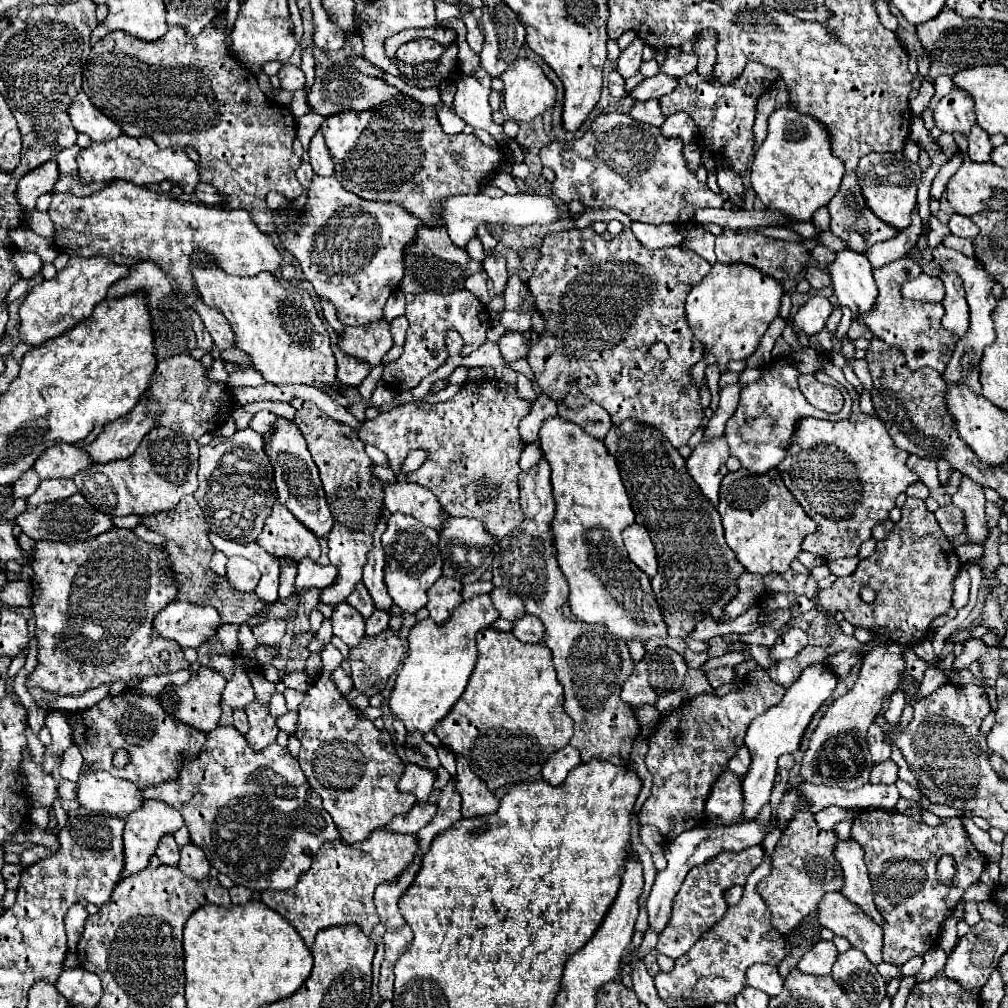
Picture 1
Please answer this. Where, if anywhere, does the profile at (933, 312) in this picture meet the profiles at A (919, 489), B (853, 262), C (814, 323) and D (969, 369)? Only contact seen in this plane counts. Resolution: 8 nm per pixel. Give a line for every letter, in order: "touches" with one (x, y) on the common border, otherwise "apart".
A: apart
B: touches (876, 296)
C: apart
D: touches (950, 357)

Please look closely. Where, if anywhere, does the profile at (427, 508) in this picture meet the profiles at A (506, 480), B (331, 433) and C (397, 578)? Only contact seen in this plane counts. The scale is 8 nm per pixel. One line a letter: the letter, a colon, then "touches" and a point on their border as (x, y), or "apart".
A: touches (428, 489)
B: touches (382, 496)
C: touches (416, 519)

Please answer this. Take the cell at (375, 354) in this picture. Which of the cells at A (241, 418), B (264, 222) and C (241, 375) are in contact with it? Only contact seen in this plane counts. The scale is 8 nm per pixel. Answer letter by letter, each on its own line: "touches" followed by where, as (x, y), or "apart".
A: apart
B: apart
C: apart

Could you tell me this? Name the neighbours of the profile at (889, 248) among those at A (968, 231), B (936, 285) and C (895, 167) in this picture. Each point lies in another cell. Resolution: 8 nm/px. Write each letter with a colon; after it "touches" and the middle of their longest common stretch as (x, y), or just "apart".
A: apart
B: apart
C: touches (910, 222)

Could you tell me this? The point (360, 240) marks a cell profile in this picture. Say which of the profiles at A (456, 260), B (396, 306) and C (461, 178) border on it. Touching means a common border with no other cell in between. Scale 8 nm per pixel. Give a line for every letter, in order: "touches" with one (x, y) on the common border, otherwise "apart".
A: touches (403, 255)
B: touches (386, 302)
C: touches (379, 201)

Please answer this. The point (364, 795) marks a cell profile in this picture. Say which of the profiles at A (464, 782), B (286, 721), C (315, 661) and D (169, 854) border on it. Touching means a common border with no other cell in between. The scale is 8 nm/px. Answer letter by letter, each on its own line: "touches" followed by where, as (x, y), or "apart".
A: apart
B: touches (296, 722)
C: touches (322, 665)
D: apart

